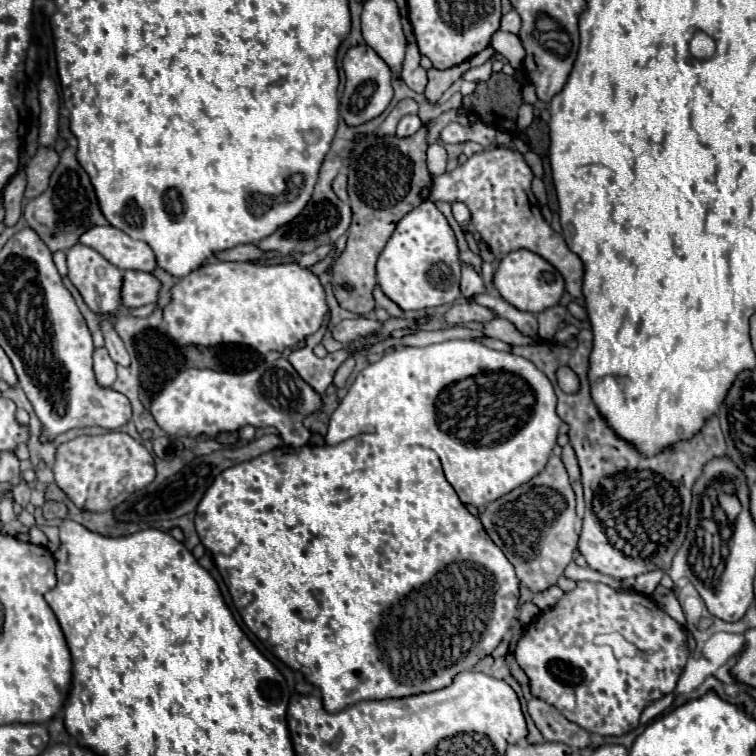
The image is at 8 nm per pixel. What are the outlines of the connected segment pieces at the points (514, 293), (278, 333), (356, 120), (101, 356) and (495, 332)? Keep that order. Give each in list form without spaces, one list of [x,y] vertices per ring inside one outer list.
[[[514,250],[500,260],[498,270],[494,272],[494,288],[514,308],[536,314],[540,310],[546,310],[548,306],[558,304],[564,292],[564,280],[560,272],[552,264],[548,264],[544,258],[540,258],[538,254],[530,250]]]
[[[216,260],[204,264],[188,276],[180,278],[170,290],[170,304],[162,308],[162,318],[166,322],[168,334],[180,346],[218,346],[218,344],[244,344],[252,346],[260,354],[270,350],[284,352],[286,348],[302,342],[306,336],[314,334],[328,310],[326,294],[320,280],[310,272],[310,268],[300,268],[298,264],[254,264],[254,262],[226,262]]]
[[[368,44],[352,46],[346,52],[342,66],[346,72],[346,90],[344,90],[344,96],[340,102],[340,116],[346,120],[346,124],[358,126],[358,124],[364,124],[364,122],[380,116],[388,108],[388,104],[394,96],[390,66]]]
[[[106,348],[94,350],[94,372],[102,386],[112,386],[116,380],[116,362],[108,356]]]
[[[492,318],[490,322],[484,324],[482,332],[490,338],[496,338],[496,340],[502,340],[506,344],[530,344],[534,338],[526,338],[522,336],[508,320],[504,318]]]

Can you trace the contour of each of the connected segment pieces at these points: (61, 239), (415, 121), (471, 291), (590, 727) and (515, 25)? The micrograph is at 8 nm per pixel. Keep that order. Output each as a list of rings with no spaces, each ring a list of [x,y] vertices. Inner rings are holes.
[[[68,146],[60,154],[60,162],[50,176],[50,184],[48,184],[46,192],[42,192],[40,196],[32,198],[26,204],[24,218],[26,218],[26,224],[38,232],[38,236],[46,242],[46,246],[52,252],[56,252],[56,250],[66,252],[70,246],[74,246],[78,242],[82,232],[86,232],[94,226],[108,224],[106,218],[100,214],[96,194],[88,180],[88,174],[82,170],[82,166],[76,160],[76,148]]]
[[[408,114],[408,116],[404,116],[404,118],[398,122],[398,130],[396,130],[396,134],[398,134],[398,136],[412,136],[420,126],[422,126],[420,118]]]
[[[462,266],[462,282],[460,282],[462,296],[472,300],[476,294],[486,294],[486,284],[480,274],[476,274],[470,266]]]
[[[578,582],[578,586],[572,592],[566,592],[554,608],[542,612],[526,626],[514,656],[530,678],[530,690],[536,698],[552,704],[570,722],[582,726],[590,734],[624,736],[638,726],[640,714],[650,702],[674,692],[688,660],[688,642],[680,624],[676,624],[650,598],[638,592],[630,594],[626,590],[612,590],[596,582]],[[623,638],[637,648],[634,658],[622,657],[620,660],[615,657],[613,647],[621,647],[618,645]]]
[[[510,10],[508,14],[502,16],[500,30],[504,30],[504,32],[512,32],[512,34],[518,34],[518,30],[520,30],[520,16],[516,14],[516,10]]]

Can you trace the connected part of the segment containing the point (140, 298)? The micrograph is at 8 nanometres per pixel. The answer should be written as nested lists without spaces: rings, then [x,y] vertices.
[[[124,270],[120,304],[132,308],[132,306],[144,306],[156,302],[158,290],[160,290],[160,282],[152,274],[140,270]]]

